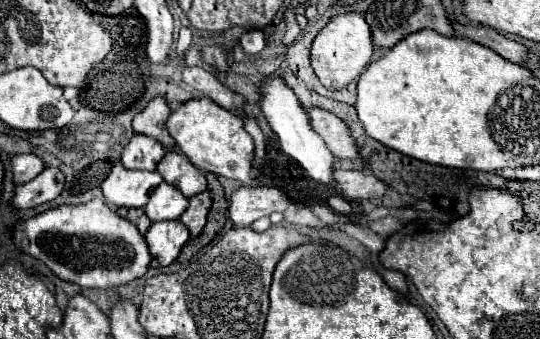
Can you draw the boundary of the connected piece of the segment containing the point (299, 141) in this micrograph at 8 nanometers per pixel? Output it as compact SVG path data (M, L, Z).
M278 77L268 79L260 89L262 89L260 109L262 109L264 117L268 119L272 131L278 135L282 151L286 155L290 155L292 159L296 159L314 181L324 183L324 185L334 183L334 177L332 177L334 157L330 157L330 151L326 149L324 141L320 137L316 137L316 133L312 133L312 129L308 125L306 111L304 111L302 103L298 101L298 97L294 95L294 91L282 79L278 79Z

